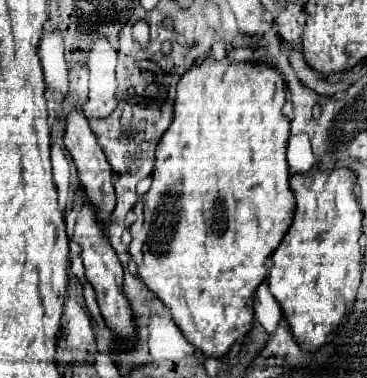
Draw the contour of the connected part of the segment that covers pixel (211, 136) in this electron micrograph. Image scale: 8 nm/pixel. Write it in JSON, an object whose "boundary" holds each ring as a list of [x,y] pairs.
{"boundary":[[[207,55],[207,59],[203,61],[203,65],[193,65],[191,71],[187,71],[187,73],[181,77],[181,81],[177,83],[175,119],[173,119],[171,127],[167,129],[167,133],[163,135],[163,139],[159,141],[159,145],[157,145],[157,151],[155,151],[155,169],[153,169],[153,185],[151,185],[151,189],[147,191],[147,195],[145,195],[145,199],[143,199],[143,211],[139,213],[141,217],[131,225],[131,237],[133,237],[133,241],[129,243],[129,255],[133,257],[133,261],[135,261],[137,267],[139,267],[139,277],[143,279],[145,287],[147,287],[159,301],[163,301],[163,305],[171,311],[171,317],[173,317],[175,325],[181,329],[183,337],[185,337],[197,351],[201,351],[205,357],[225,357],[225,355],[231,351],[231,347],[233,347],[235,343],[243,343],[243,339],[245,339],[247,333],[251,331],[251,327],[253,327],[253,297],[255,297],[257,287],[265,281],[265,273],[267,273],[265,261],[267,261],[267,257],[277,249],[277,245],[281,243],[281,239],[283,239],[283,235],[285,235],[285,231],[287,231],[287,227],[291,225],[291,219],[293,219],[295,197],[291,195],[291,187],[289,187],[289,165],[287,165],[287,159],[285,159],[285,149],[287,149],[287,139],[289,139],[289,123],[287,123],[287,119],[283,119],[283,113],[281,113],[281,109],[283,109],[283,99],[285,99],[285,83],[283,83],[281,75],[279,75],[275,69],[271,69],[271,67],[267,67],[265,71],[261,71],[259,65],[257,65],[255,61],[251,61],[251,63],[247,63],[247,61],[241,63],[241,61],[233,61],[233,59],[229,59],[229,57],[225,57],[223,61],[215,61],[211,55]]]}

